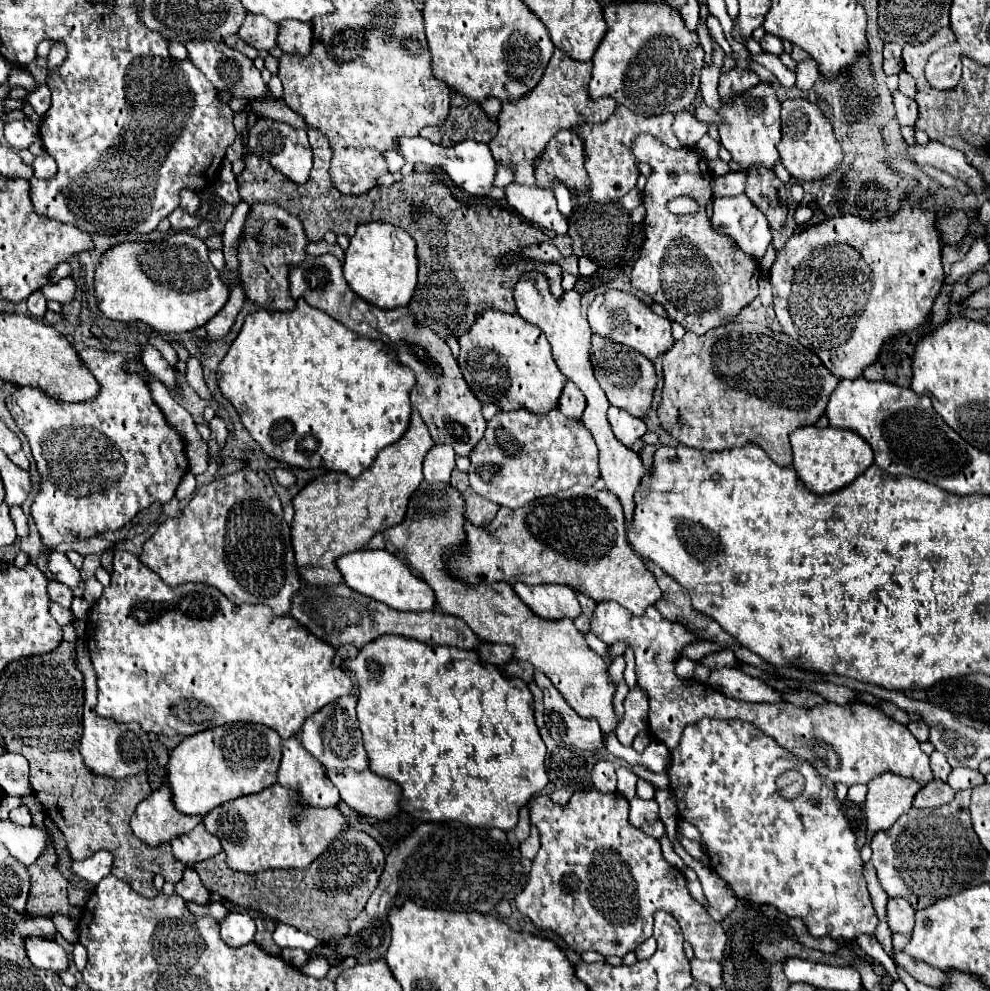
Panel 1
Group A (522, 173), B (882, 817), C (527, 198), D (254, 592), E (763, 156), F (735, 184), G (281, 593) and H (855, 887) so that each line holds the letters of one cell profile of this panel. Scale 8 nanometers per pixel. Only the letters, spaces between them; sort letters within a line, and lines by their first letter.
A
B
C
D G
E
F
H

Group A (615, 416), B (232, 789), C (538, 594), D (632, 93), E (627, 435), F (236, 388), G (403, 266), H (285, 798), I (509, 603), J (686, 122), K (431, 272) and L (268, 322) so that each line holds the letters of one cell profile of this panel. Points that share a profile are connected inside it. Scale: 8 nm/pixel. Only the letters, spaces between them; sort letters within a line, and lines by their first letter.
A E
B
C
D
F L
G
H
I
J
K

